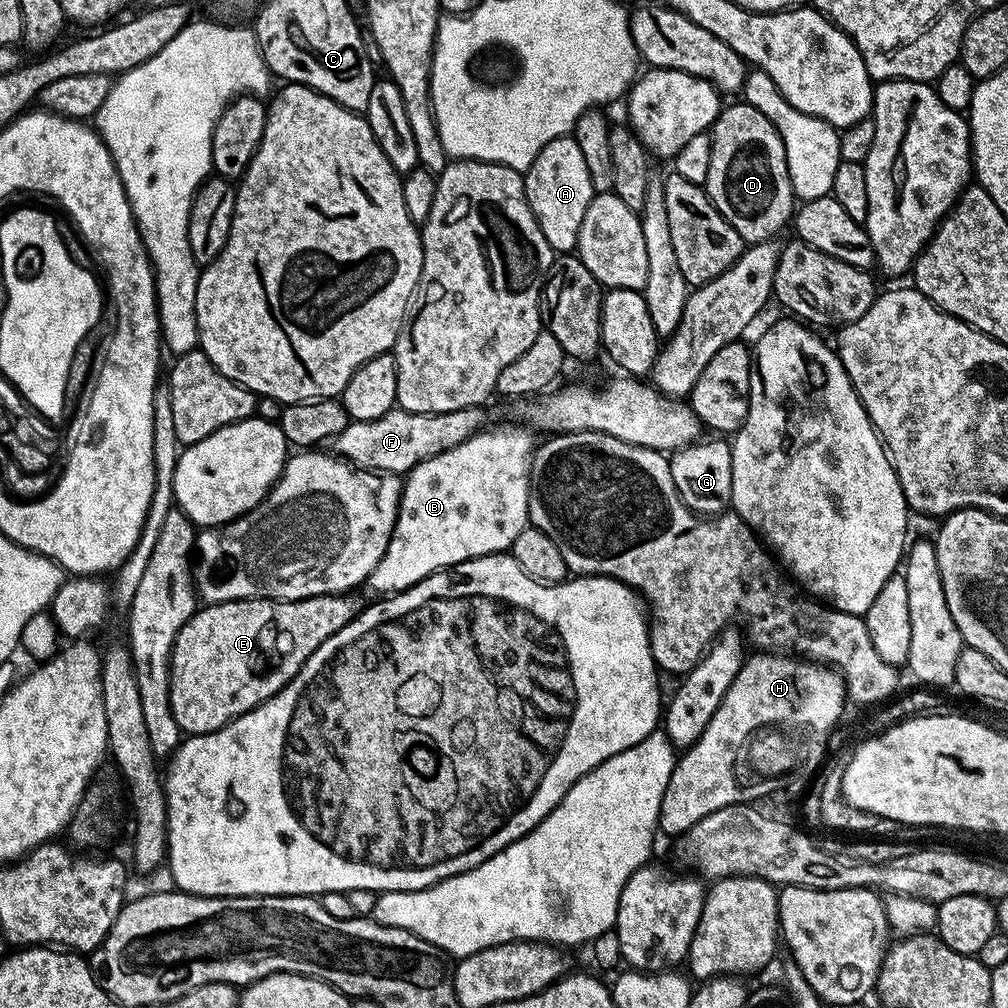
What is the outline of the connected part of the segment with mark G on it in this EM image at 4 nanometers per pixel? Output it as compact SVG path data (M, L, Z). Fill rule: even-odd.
M700 438L671 453L668 465L682 502L701 517L718 516L732 502L732 446L727 439Z

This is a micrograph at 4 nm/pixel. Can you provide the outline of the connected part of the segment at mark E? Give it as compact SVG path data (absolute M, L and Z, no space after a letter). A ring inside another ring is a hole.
M337 594L335 596L311 596L305 600L227 600L221 604L205 603L203 606L197 607L193 616L188 619L186 626L182 626L182 630L178 630L178 638L172 647L172 663L168 665L170 670L170 706L174 710L174 718L178 722L181 733L188 736L205 736L214 730L218 730L222 726L226 726L231 720L243 718L247 712L257 708L259 704L264 704L274 694L282 691L291 680L296 677L298 670L310 658L310 654L314 654L314 650L318 650L318 646L322 646L322 642L326 642L326 638L330 638L338 630L342 630L342 626L346 626L351 622L358 611L355 595Z

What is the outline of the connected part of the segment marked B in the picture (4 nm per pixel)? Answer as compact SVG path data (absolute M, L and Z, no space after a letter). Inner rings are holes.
M516 424L487 428L475 432L473 436L466 438L466 442L434 458L426 458L426 462L414 466L407 473L400 489L400 509L392 537L386 546L386 554L382 554L378 566L366 581L367 587L380 592L376 594L404 592L430 574L453 568L455 564L495 552L508 552L514 538L518 538L518 534L529 527L528 475L532 469L533 433L527 427L519 428Z

